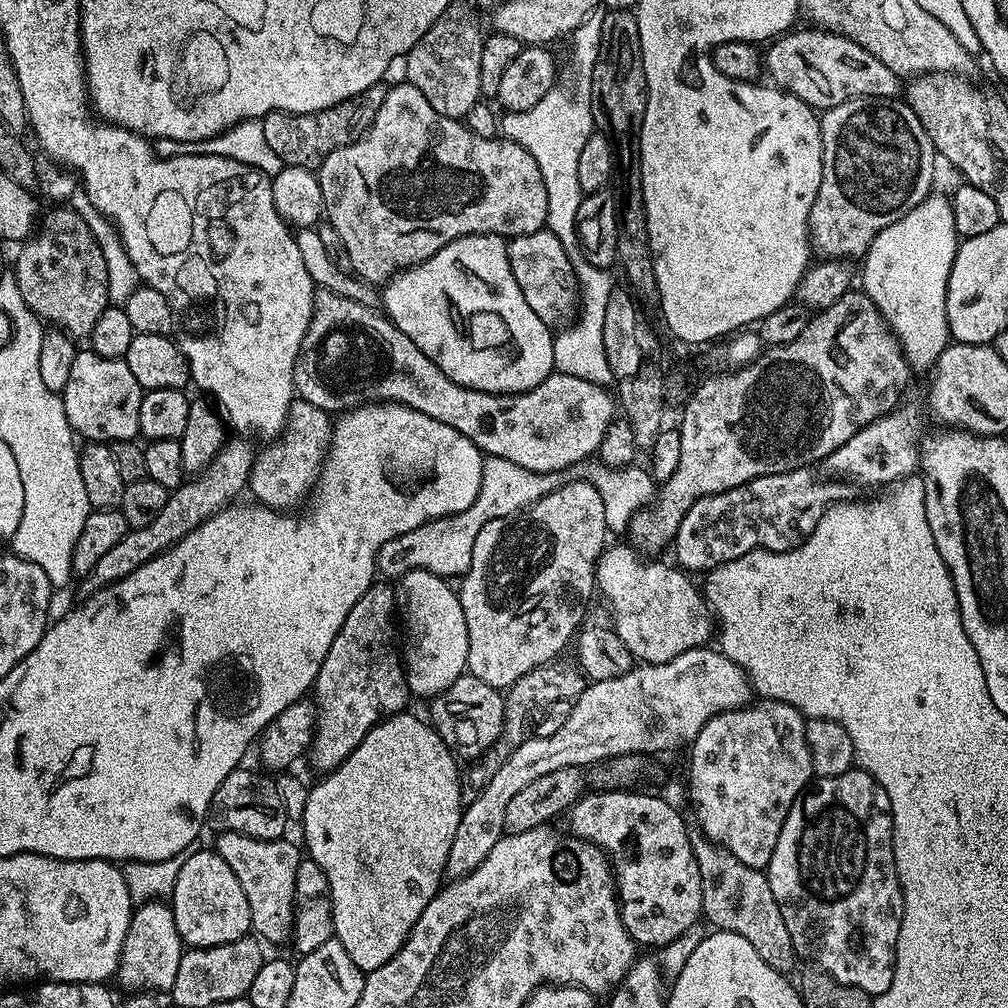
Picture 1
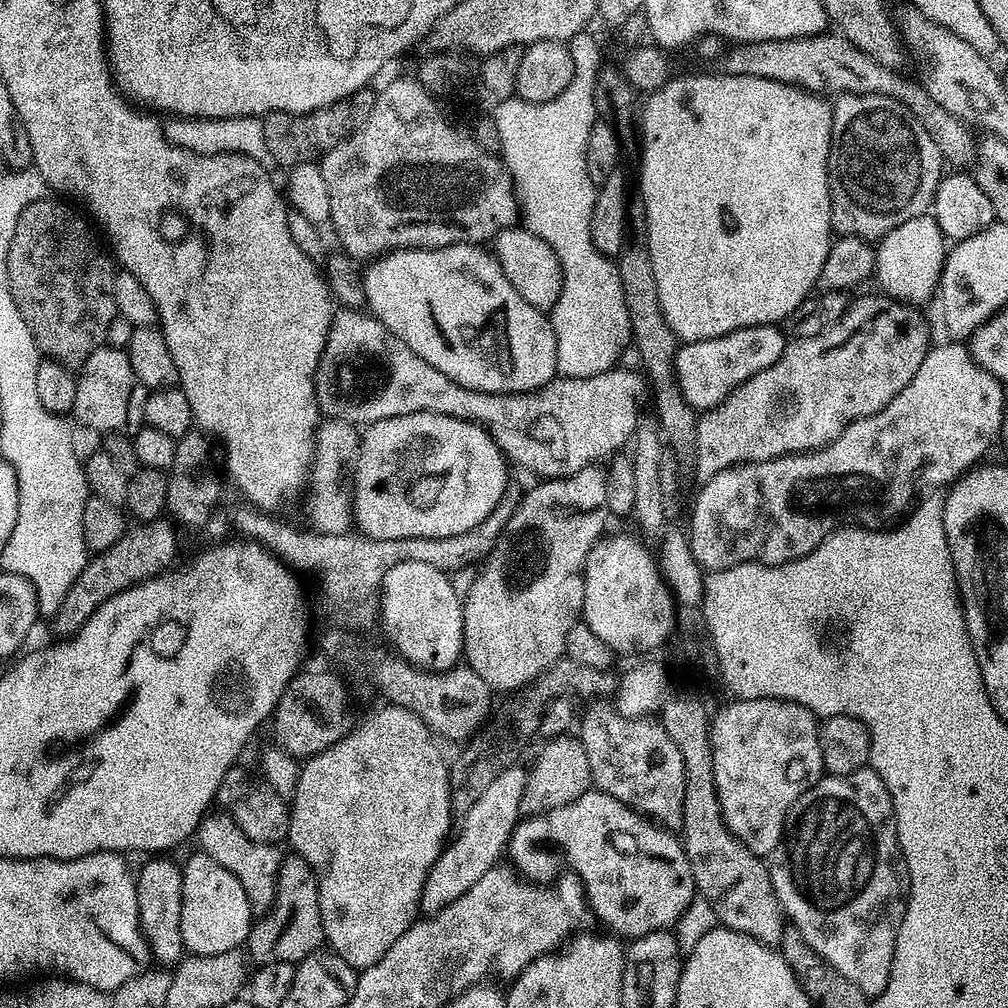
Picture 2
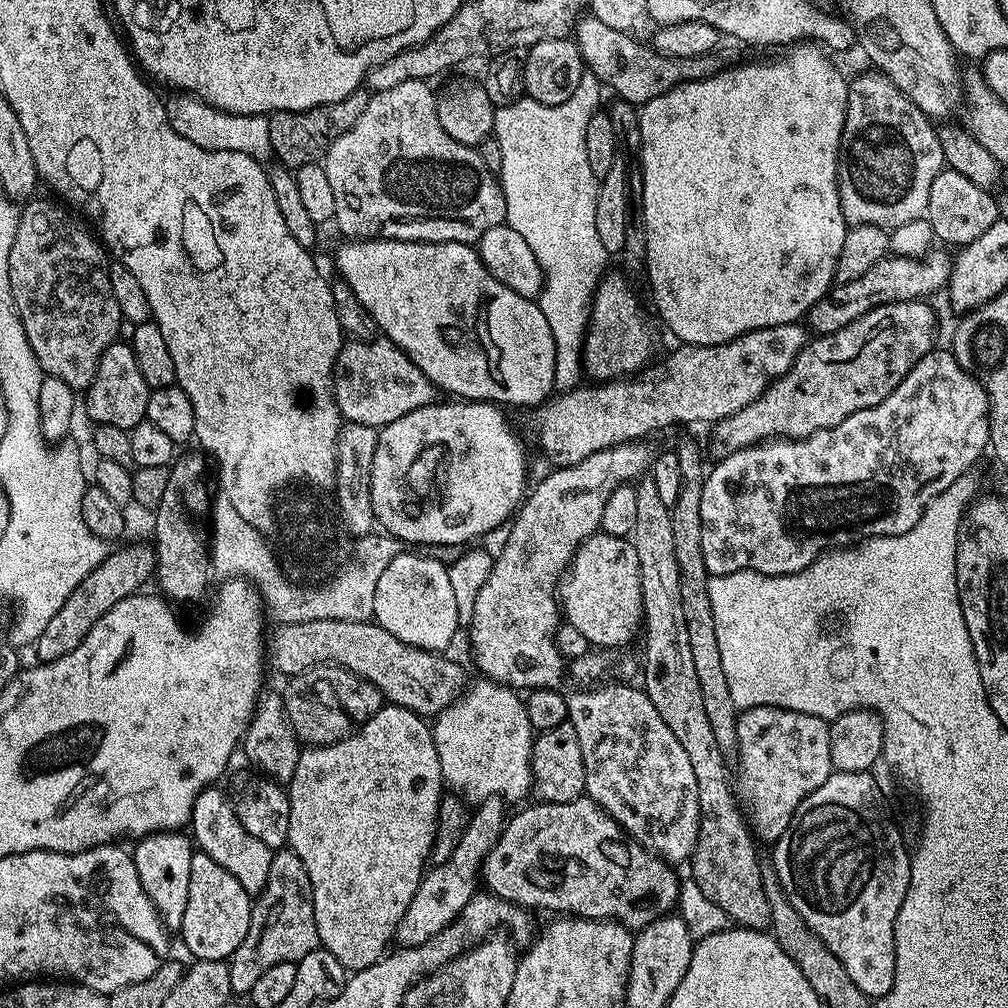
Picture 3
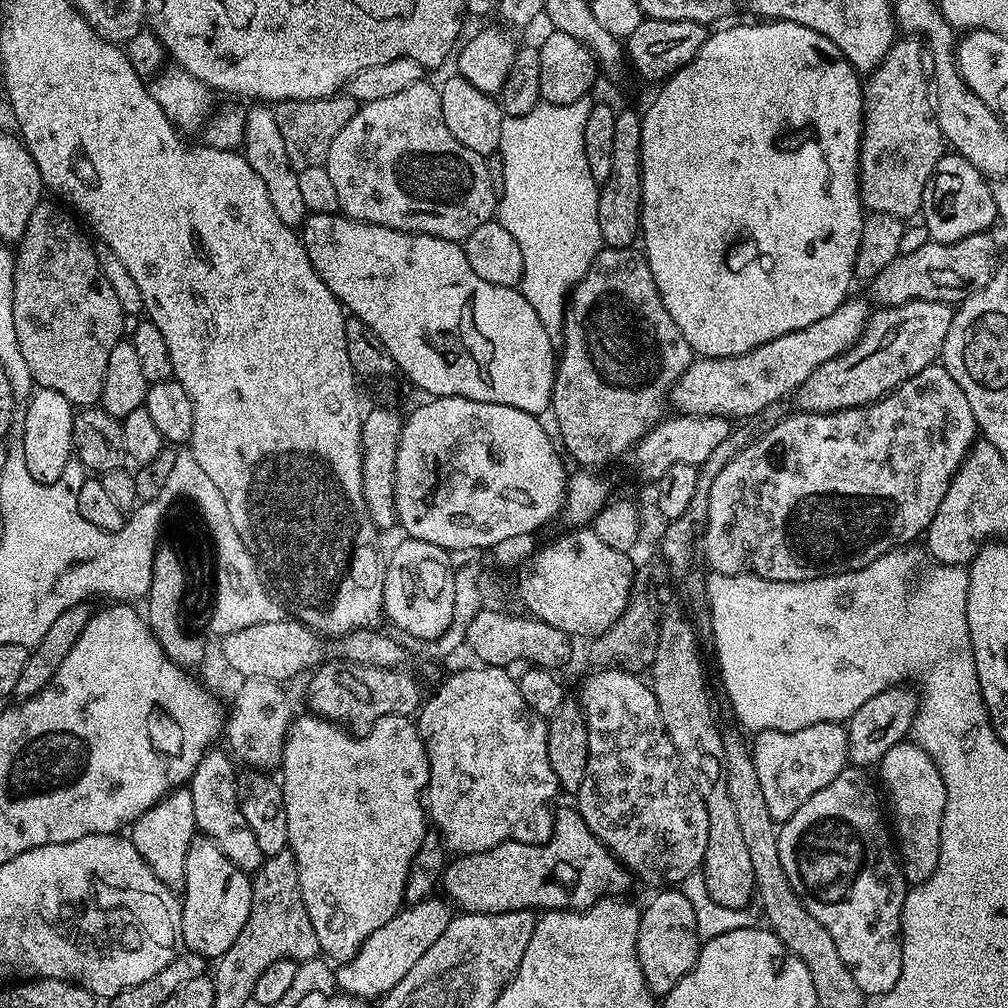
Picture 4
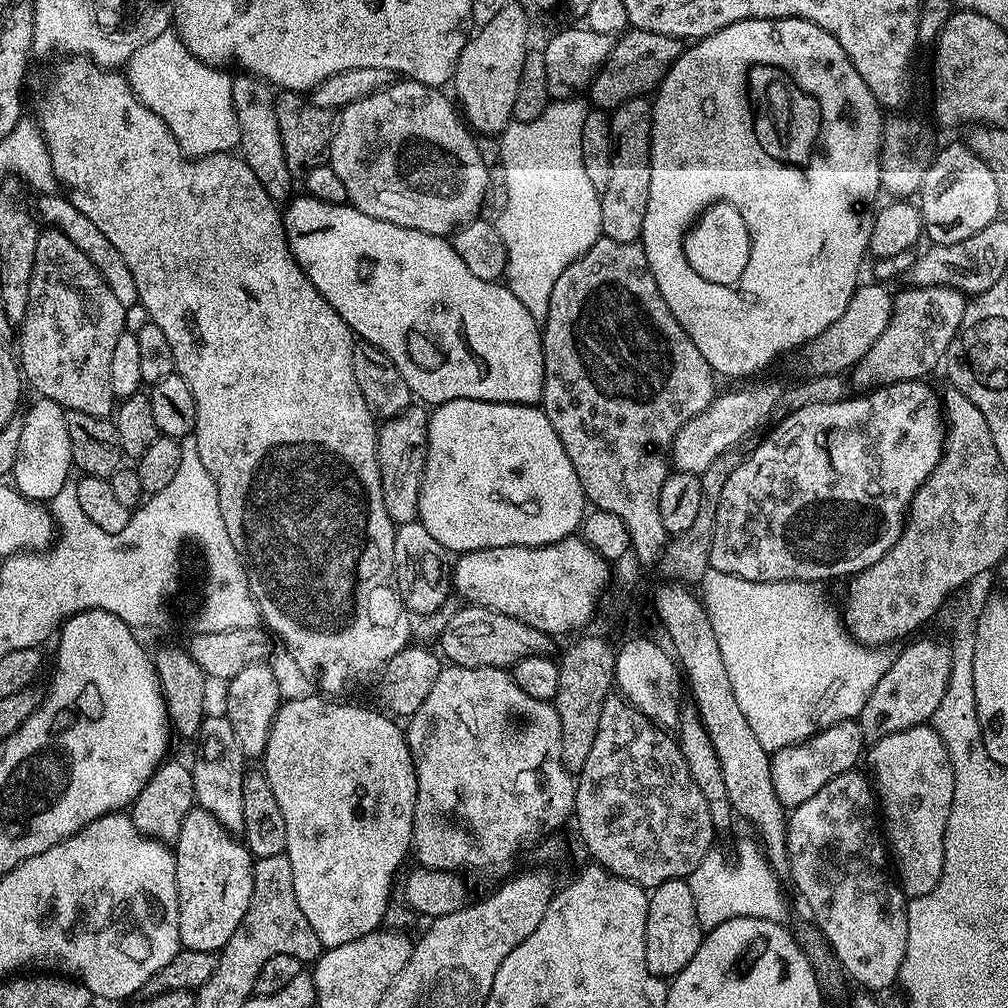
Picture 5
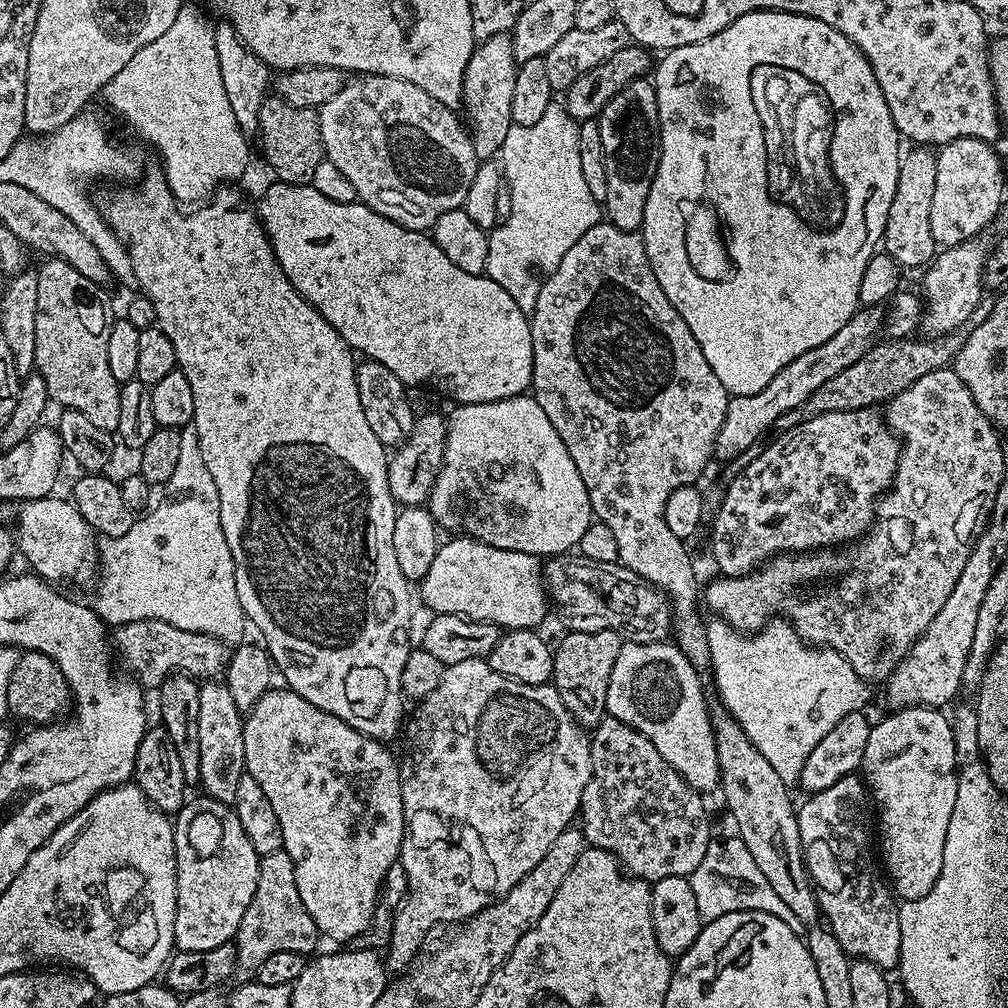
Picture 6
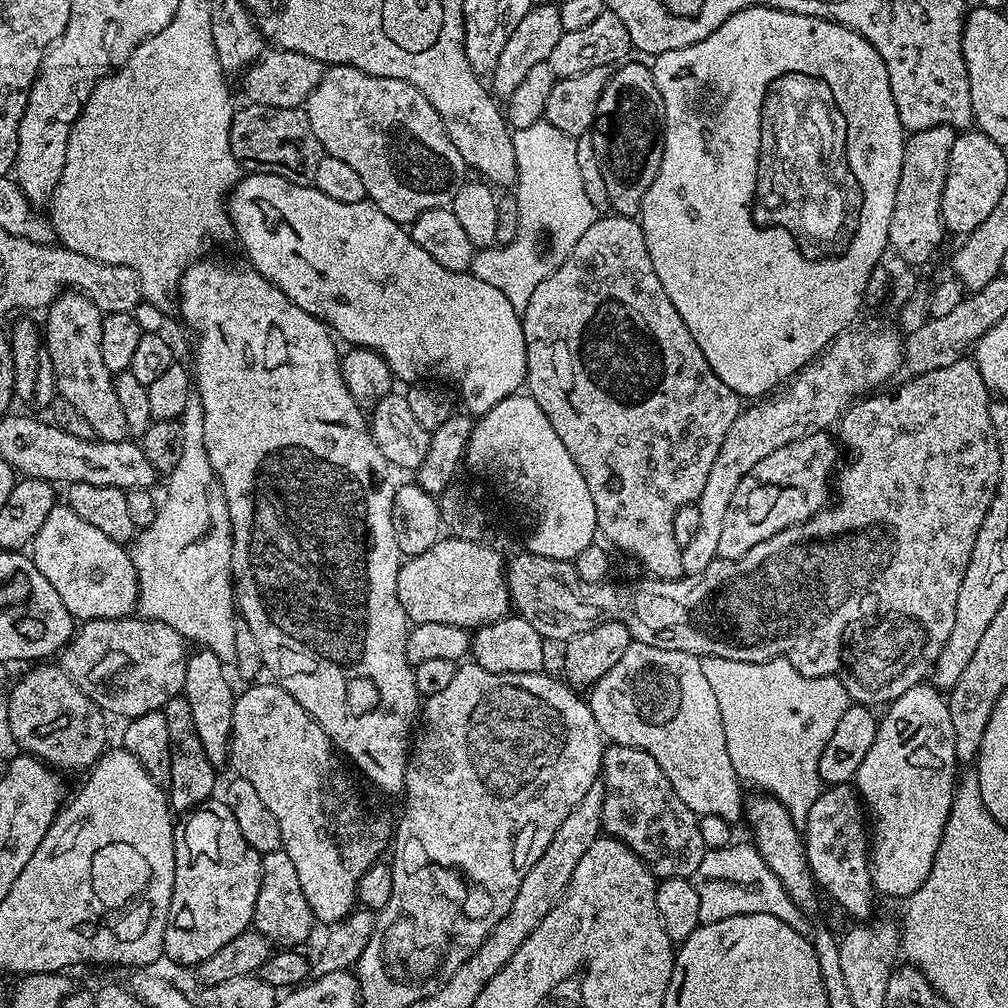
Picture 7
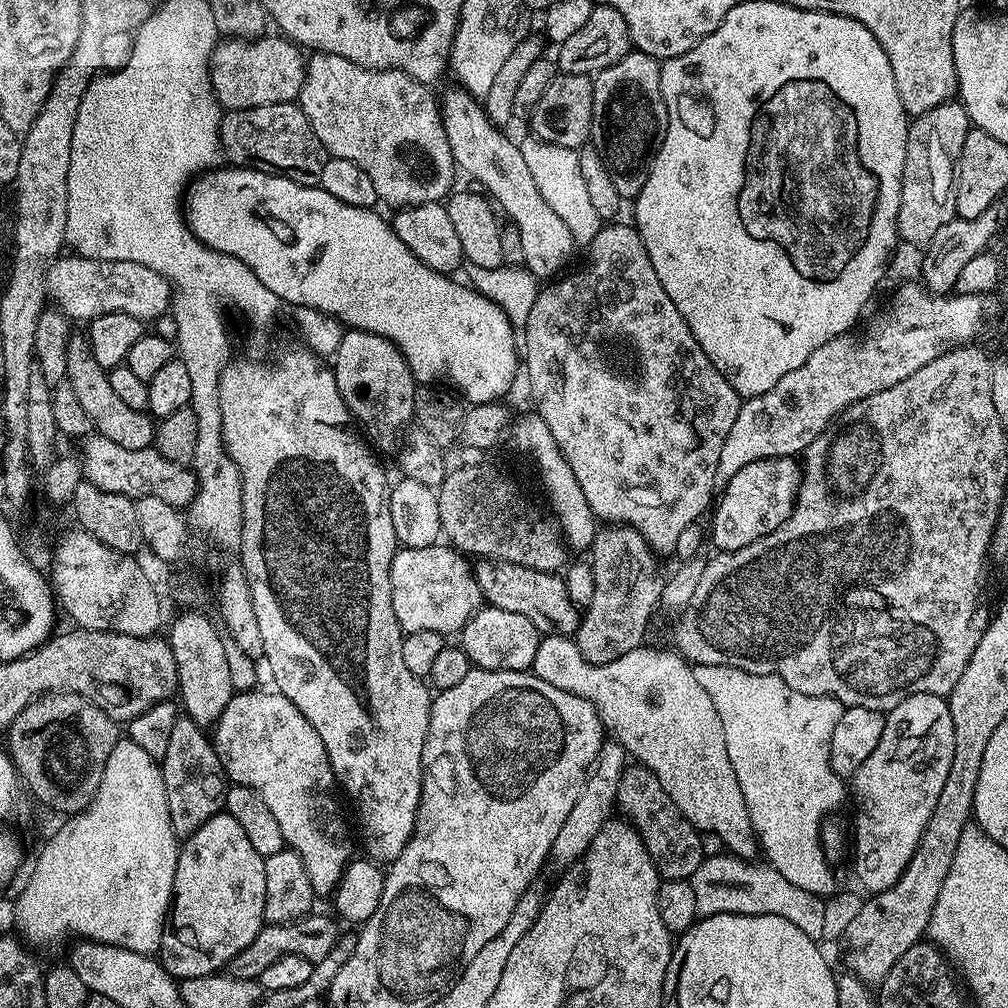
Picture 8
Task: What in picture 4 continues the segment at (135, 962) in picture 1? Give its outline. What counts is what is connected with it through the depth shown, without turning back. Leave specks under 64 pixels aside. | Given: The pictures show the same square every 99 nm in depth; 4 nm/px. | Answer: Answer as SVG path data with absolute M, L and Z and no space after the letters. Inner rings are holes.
M188 786L176 789L169 796L163 796L154 806L150 806L150 810L146 810L146 814L139 816L130 825L130 839L138 854L142 854L142 858L150 866L150 870L154 870L156 877L173 890L184 887L186 850L197 832L194 798L192 789Z

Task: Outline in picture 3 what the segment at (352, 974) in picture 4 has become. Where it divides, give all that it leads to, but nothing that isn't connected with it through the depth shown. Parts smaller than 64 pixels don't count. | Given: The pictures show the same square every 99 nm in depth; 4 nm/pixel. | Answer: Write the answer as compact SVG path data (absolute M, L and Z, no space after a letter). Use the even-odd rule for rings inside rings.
M499 797L481 801L475 807L476 812L471 813L465 832L450 858L441 865L429 867L425 871L406 914L402 914L402 922L398 922L396 927L394 940L397 945L416 948L419 944L433 940L456 920L466 902L470 902L470 898L476 895L478 877L481 875L484 860L495 846L506 823L504 807L505 801Z

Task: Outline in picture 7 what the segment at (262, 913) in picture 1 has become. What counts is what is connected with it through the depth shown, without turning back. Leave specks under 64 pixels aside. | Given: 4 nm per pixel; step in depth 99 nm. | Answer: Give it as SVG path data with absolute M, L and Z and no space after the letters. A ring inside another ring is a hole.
M201 647L189 655L183 691L194 710L194 730L198 730L198 738L202 738L202 750L206 750L206 758L218 770L223 769L223 764L225 767L230 760L228 751L232 741L232 715L236 705L232 684L224 672L227 672L226 666L220 658L208 648Z

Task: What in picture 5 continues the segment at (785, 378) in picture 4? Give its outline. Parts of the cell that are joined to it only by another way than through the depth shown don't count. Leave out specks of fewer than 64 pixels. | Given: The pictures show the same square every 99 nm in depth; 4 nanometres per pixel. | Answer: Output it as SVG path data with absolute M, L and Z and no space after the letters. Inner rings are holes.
M861 283L850 298L850 306L842 310L842 318L834 322L821 336L807 345L808 372L817 376L835 376L847 373L860 363L870 346L878 342L882 330L892 321L893 293L887 292L880 284Z

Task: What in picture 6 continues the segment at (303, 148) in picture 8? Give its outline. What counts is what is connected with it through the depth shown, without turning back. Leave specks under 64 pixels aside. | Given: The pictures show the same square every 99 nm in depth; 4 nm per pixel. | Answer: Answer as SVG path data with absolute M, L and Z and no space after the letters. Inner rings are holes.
M269 95L260 111L260 144L264 147L264 160L272 167L277 181L286 184L311 184L318 162L325 160L320 114L314 108L290 106L279 96Z

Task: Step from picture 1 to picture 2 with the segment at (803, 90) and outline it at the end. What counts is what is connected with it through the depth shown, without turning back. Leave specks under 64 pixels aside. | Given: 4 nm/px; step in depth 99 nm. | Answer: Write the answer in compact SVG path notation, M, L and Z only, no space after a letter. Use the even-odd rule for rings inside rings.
M839 34L818 36L794 36L786 40L750 40L729 47L718 61L719 71L726 76L749 76L750 78L770 78L774 82L794 84L817 94L874 94L894 98L904 104L914 114L914 118L930 134L934 146L938 146L941 157L960 170L975 165L978 151L977 137L963 120L958 119L946 106L934 102L919 79L911 80L902 76L894 68L882 66L870 54L858 50L854 42Z

